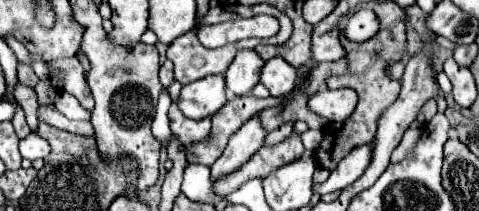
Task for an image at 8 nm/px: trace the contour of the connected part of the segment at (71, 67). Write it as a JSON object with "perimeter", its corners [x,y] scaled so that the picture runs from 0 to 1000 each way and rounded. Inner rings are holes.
{"perimeter":[[[161,270],[152,280],[123,280],[123,289],[102,289],[102,318],[115,336],[119,365],[127,365],[127,422],[157,450],[161,479],[182,517],[194,526],[194,460],[186,431],[186,403],[177,393],[173,318]]]}

